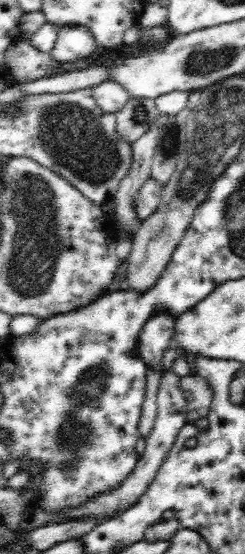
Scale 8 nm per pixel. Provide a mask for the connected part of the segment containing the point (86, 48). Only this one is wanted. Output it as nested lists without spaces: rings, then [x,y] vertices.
[[[64,25],[60,27],[59,36],[51,55],[55,61],[73,62],[95,55],[97,43],[93,33],[83,25]]]

